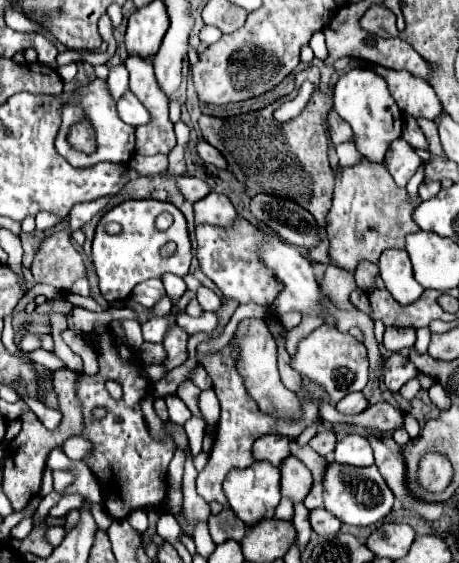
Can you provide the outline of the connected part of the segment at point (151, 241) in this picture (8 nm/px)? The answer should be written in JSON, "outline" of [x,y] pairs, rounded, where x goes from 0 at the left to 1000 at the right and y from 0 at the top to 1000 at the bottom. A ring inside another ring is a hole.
{"outline":[[[277,355],[237,377],[216,391],[207,405],[207,423],[203,423],[203,440],[198,440],[198,458],[207,469],[207,483],[216,490],[216,512],[220,522],[233,536],[251,533],[277,533],[290,519],[290,512],[325,494],[351,494],[359,483],[403,490],[412,483],[416,469],[416,430],[407,419],[407,398],[403,384],[368,359],[342,359],[342,355]],[[351,377],[373,377],[377,380],[377,398],[368,409],[346,412],[338,405],[338,387]],[[237,394],[259,394],[264,412],[255,419],[237,419],[229,412],[229,398]],[[377,426],[386,433],[386,448],[373,458],[355,458],[346,451],[346,440]]]}

